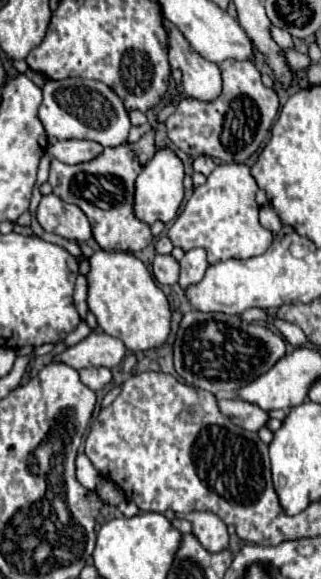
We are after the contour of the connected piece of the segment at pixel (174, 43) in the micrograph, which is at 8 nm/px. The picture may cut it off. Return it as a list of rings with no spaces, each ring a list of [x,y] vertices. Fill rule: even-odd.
[[[164,16],[162,22],[168,34],[168,62],[172,68],[182,72],[184,94],[200,100],[216,98],[216,94],[222,90],[218,64],[208,62],[198,52],[194,52],[184,34],[180,34],[180,30],[176,30],[176,26],[172,26],[172,22],[168,22]]]

